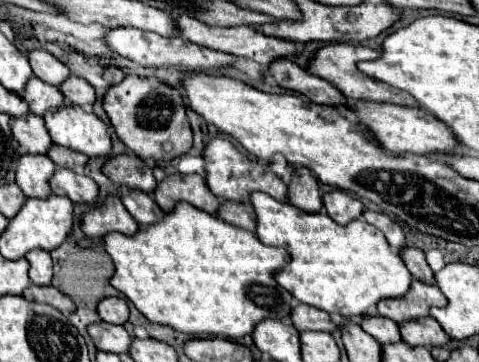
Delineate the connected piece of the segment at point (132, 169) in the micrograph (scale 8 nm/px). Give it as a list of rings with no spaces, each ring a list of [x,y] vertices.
[[[127,154],[109,158],[109,162],[103,166],[103,174],[121,186],[125,184],[125,188],[131,190],[153,194],[153,190],[157,188],[157,180],[153,178],[151,168],[143,160]]]

